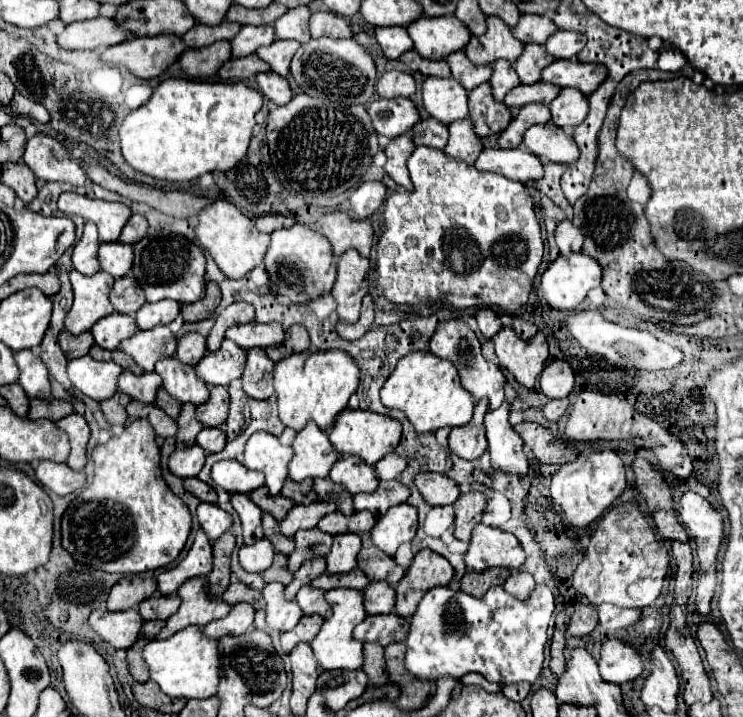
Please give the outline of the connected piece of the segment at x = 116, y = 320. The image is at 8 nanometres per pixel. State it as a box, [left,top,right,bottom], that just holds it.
[91,313,135,349]

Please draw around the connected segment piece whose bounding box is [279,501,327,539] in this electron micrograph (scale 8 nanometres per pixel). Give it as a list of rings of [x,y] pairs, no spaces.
[[[321,501],[311,503],[311,505],[307,505],[307,507],[295,505],[295,507],[287,513],[287,517],[279,523],[279,525],[281,525],[281,533],[291,539],[299,529],[313,529],[313,527],[317,525],[317,521],[319,521],[325,513],[327,513],[327,503],[321,503]]]

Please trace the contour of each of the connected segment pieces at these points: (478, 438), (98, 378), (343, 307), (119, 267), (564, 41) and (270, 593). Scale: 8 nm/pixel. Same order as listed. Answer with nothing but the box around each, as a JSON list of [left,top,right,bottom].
[[449,399,489,461],[67,355,123,401],[331,251,369,323],[99,243,133,279],[545,31,585,59],[263,583,301,633]]

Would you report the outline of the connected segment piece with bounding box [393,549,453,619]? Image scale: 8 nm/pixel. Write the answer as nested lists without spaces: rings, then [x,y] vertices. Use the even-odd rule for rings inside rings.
[[[421,549],[415,555],[413,565],[407,569],[405,577],[399,581],[395,589],[397,597],[395,597],[393,613],[409,619],[409,615],[413,615],[413,611],[417,609],[421,595],[425,595],[425,591],[437,585],[449,585],[451,577],[453,577],[453,571],[447,559],[443,559],[433,551]]]

